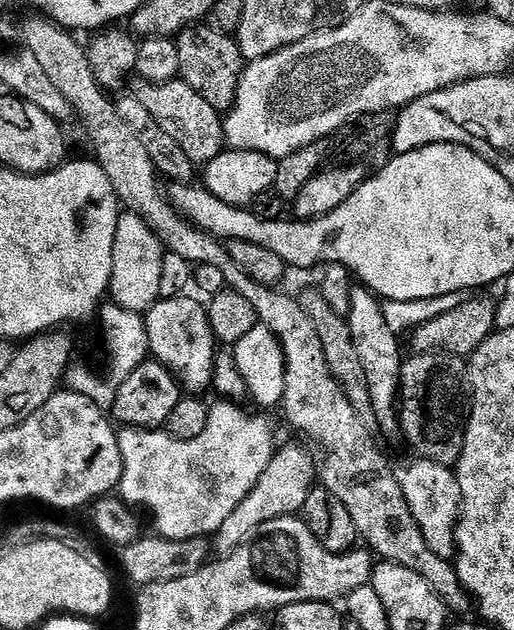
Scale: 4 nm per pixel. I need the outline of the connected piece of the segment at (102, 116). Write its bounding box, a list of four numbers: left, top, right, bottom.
[21,16,473,613]

